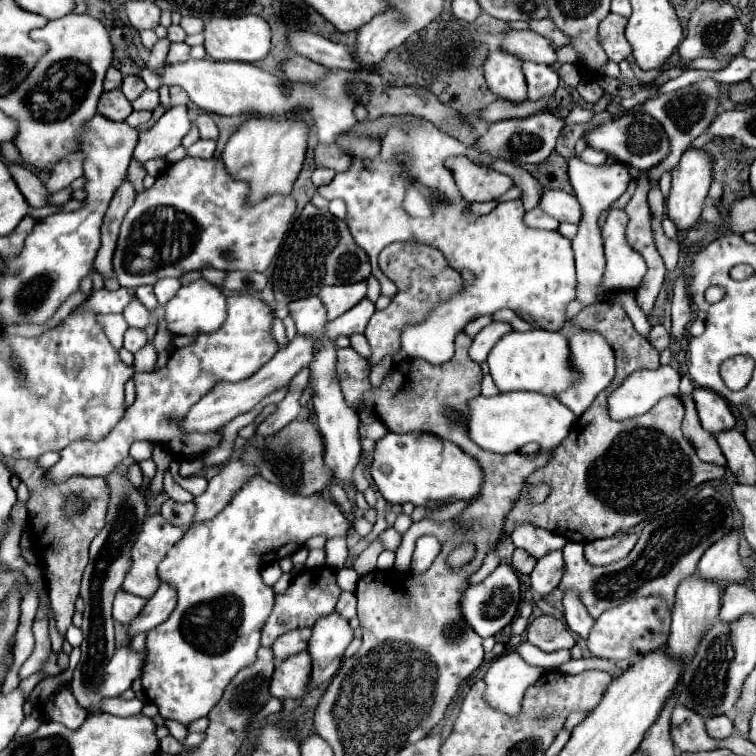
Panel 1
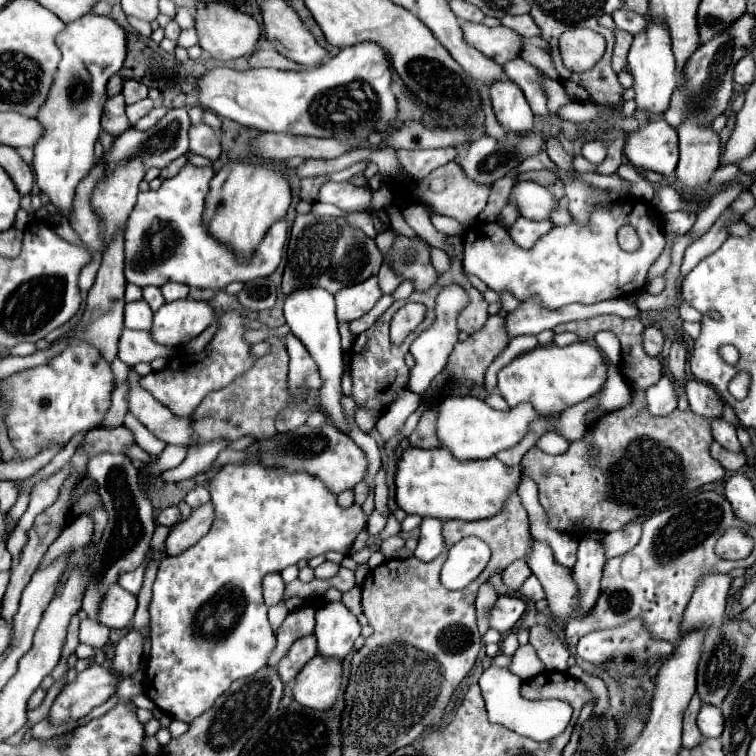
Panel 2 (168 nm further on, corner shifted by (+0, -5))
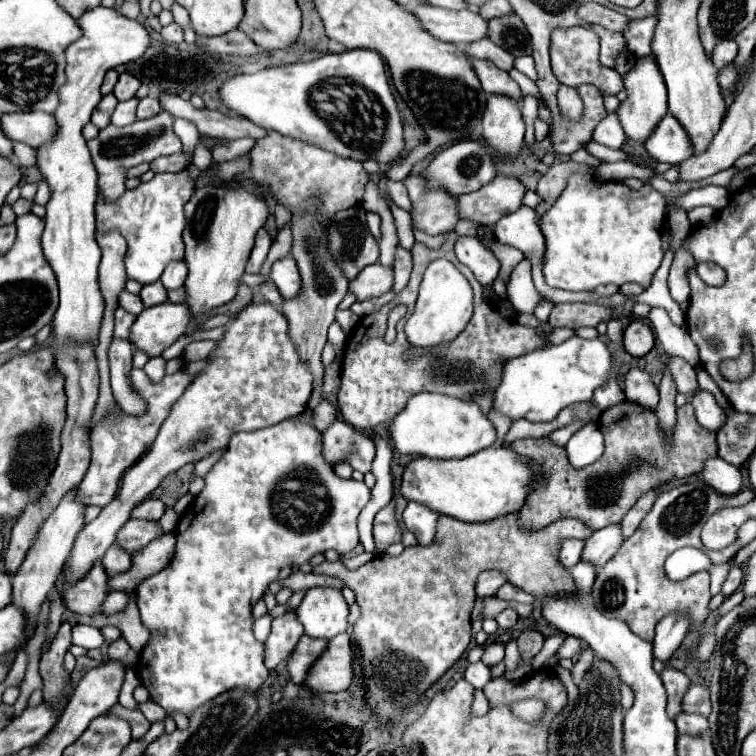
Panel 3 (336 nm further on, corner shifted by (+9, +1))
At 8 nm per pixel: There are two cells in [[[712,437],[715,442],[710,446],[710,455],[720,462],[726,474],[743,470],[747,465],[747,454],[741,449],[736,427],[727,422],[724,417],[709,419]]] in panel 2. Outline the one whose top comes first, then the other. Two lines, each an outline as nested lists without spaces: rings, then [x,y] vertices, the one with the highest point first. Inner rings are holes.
[[[724,417],[709,419],[712,437],[729,452],[739,453],[741,442],[738,441],[736,427],[727,422]]]
[[[716,441],[710,446],[710,455],[712,455],[717,462],[720,462],[726,474],[739,472],[747,465],[745,449],[741,449],[739,453],[729,452]]]

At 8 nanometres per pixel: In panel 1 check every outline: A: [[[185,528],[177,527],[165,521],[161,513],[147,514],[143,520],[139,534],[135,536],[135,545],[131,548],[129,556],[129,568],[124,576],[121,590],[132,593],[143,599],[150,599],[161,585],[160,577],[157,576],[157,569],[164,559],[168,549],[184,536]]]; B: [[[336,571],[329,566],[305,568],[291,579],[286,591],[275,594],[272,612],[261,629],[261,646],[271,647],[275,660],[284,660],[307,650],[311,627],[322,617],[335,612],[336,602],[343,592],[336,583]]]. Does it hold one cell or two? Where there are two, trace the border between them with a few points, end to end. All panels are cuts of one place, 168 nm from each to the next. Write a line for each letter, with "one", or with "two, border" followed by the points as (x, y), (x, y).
A: one
B: two, border (310, 628), (301, 627), (288, 630), (277, 637), (271, 646)

